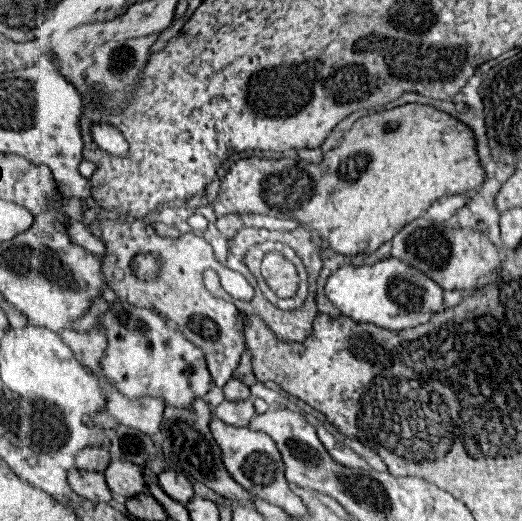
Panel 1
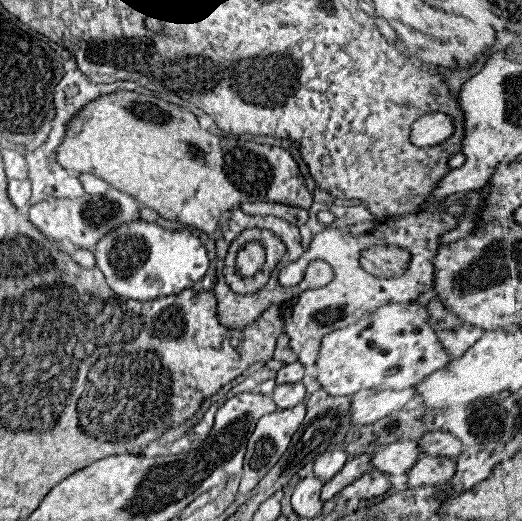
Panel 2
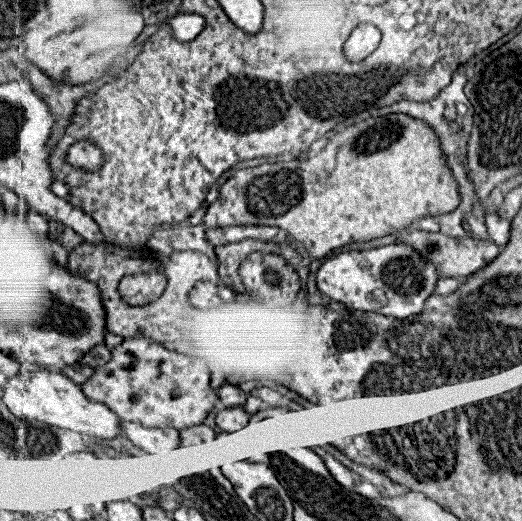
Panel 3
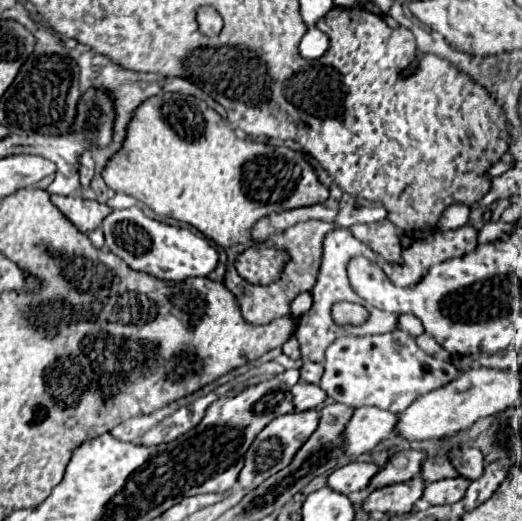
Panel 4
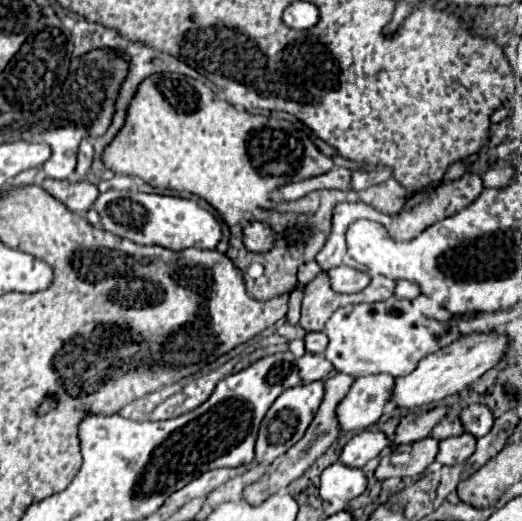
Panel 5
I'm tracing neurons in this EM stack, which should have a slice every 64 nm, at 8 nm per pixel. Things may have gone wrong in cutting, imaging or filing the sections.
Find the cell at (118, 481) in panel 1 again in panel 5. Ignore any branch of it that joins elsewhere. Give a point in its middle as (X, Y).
(451, 426)

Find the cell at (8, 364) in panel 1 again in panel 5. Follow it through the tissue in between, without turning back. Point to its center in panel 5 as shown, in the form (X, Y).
(453, 368)

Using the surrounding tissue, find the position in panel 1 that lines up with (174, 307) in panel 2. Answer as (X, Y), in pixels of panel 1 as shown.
(354, 330)

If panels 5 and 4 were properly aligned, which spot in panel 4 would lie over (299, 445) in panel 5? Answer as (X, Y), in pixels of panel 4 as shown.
(285, 473)

